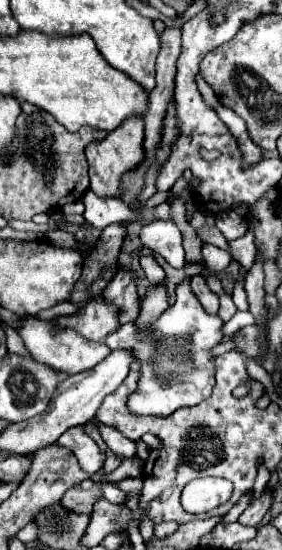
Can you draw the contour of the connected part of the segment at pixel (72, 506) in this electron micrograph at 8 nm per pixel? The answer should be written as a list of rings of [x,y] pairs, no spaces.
[[[100,481],[100,485],[94,485],[88,491],[82,491],[80,487],[74,487],[74,489],[66,491],[64,497],[62,497],[62,505],[68,511],[74,511],[74,513],[92,513],[94,503],[98,499],[102,499],[102,483],[104,481]]]

